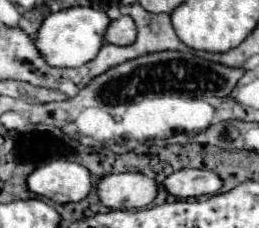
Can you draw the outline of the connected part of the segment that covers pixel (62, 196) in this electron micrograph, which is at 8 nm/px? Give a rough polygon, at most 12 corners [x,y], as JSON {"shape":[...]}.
{"shape":[[68,160],[42,164],[30,192],[56,204],[92,190],[88,168]]}

